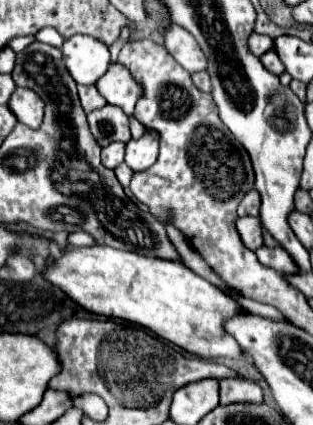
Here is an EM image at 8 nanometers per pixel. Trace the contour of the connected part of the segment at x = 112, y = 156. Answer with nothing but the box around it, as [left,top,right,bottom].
[101,141,125,169]

